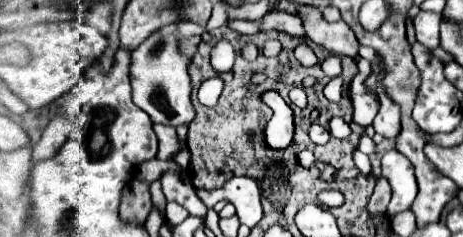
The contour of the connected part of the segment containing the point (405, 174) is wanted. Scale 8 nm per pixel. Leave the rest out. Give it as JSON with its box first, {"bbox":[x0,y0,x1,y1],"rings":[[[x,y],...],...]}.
{"bbox":[381,151,418,217],"rings":[[[393,151],[393,157],[381,157],[383,165],[383,177],[389,179],[393,187],[393,197],[387,209],[387,215],[393,217],[395,213],[407,211],[418,193],[418,186],[413,169],[413,163],[401,155],[399,151]]]}

